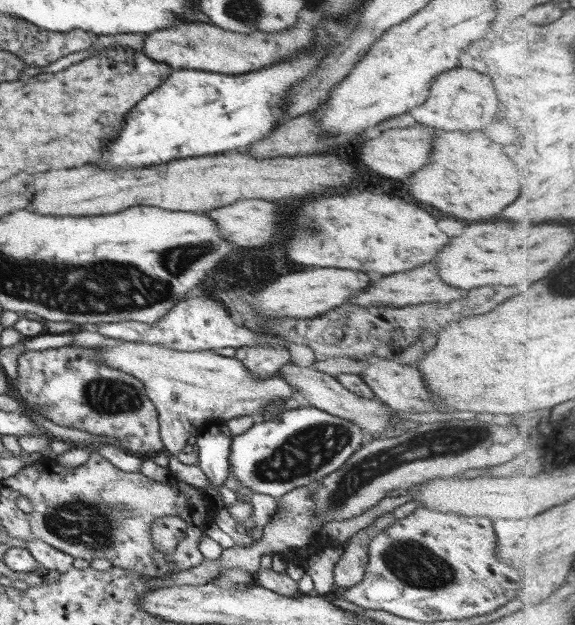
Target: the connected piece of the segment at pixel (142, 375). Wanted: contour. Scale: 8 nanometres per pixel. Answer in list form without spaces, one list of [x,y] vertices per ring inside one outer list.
[[[127,341],[117,343],[115,347],[84,348],[84,350],[90,352],[96,360],[110,365],[110,368],[122,370],[144,384],[146,394],[158,411],[163,449],[166,449],[170,456],[177,456],[181,451],[189,449],[187,440],[190,435],[199,432],[202,427],[212,422],[225,423],[238,416],[254,416],[258,419],[258,415],[265,406],[279,398],[287,400],[292,396],[292,386],[280,374],[275,373],[272,378],[252,378],[242,361],[219,356],[214,351],[176,351],[152,343]]]

